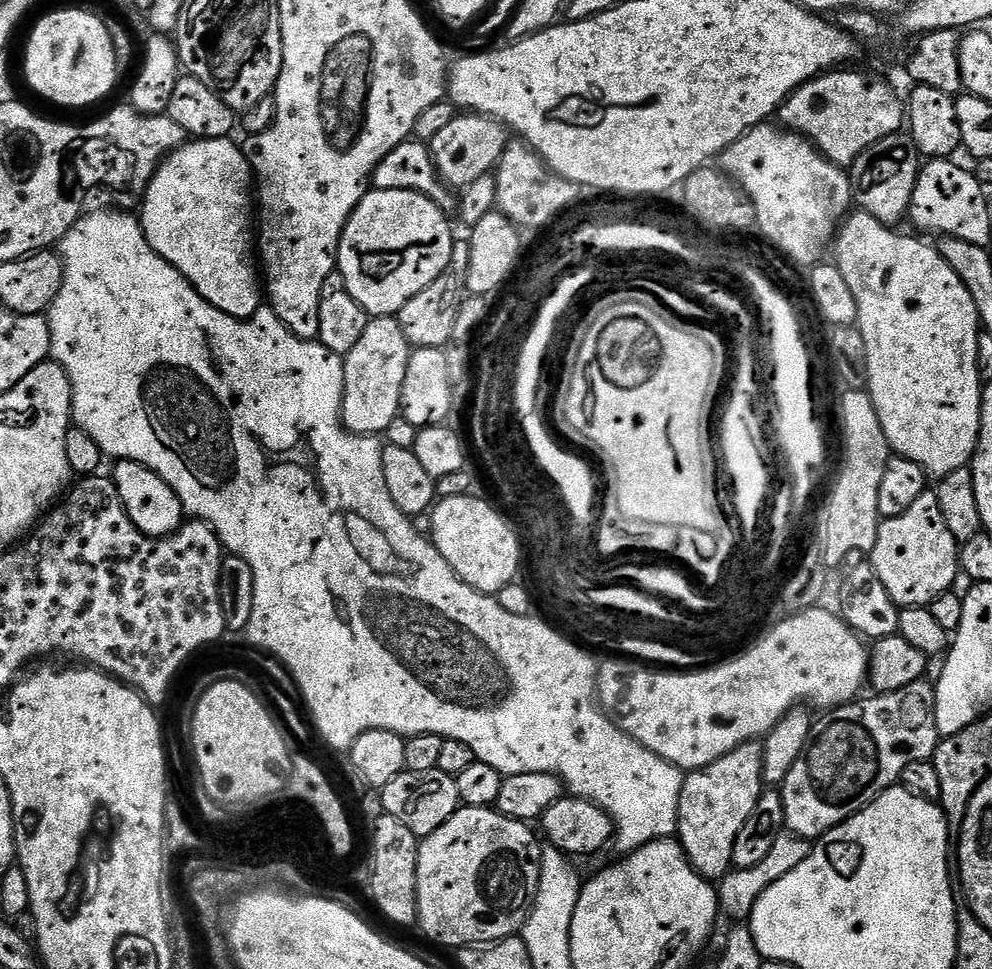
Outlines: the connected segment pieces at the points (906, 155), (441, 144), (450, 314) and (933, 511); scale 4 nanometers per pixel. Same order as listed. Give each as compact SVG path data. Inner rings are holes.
M907 131L895 132L892 136L874 142L850 165L852 199L859 211L878 218L878 222L896 226L908 215L917 178L920 177L922 157L914 138Z
M458 114L430 141L432 161L440 179L453 190L463 190L477 178L489 175L510 143L510 133L490 116Z
M457 239L452 246L450 262L426 290L418 290L406 306L396 313L396 321L402 326L402 334L406 334L408 343L417 348L448 348L450 338L454 334L454 322L458 322L460 306L466 299L466 274L470 268L470 246L468 240Z
M929 490L917 498L914 506L898 518L881 519L878 538L870 553L872 569L882 578L882 586L900 608L931 605L934 598L949 591L961 571L960 548L954 534L950 534L942 510L938 510L935 491Z

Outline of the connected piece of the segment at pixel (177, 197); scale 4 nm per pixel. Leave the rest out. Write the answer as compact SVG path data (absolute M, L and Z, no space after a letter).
M232 138L193 139L165 156L144 192L142 203L139 205L141 208L140 212L138 211L138 219L140 225L144 227L148 245L162 258L166 258L166 262L170 262L170 266L179 270L190 282L190 286L194 286L194 290L198 290L198 294L202 294L202 298L206 298L206 302L210 302L210 306L222 310L222 314L230 314L239 320L248 320L262 306L262 280L258 275L257 261L254 259L254 173L251 166L248 165L248 160L244 157L243 147L239 143L235 144L234 141L235 139Z

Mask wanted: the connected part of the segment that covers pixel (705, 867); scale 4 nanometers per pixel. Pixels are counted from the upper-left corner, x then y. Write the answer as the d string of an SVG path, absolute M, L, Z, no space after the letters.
M749 742L730 750L730 754L710 766L685 775L676 831L692 869L704 880L719 882L733 871L734 842L738 842L746 818L754 814L754 806L766 788L762 774L763 753L763 743Z

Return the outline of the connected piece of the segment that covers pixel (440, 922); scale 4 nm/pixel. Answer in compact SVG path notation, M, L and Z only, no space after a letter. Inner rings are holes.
M461 806L434 834L423 837L420 840L418 850L418 928L421 928L430 939L436 944L445 944L448 948L459 950L461 948L471 948L473 946L487 946L496 943L497 940L505 940L517 935L528 921L528 916L532 913L532 904L536 901L538 894L538 882L540 881L540 854L542 851L542 840L539 835L531 832L529 825L523 820L511 820L503 813L491 808L469 808Z

